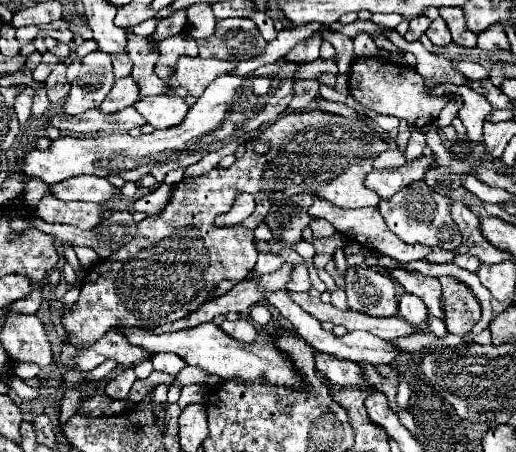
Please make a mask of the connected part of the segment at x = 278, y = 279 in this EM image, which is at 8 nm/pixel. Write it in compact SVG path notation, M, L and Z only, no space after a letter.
M285 263L279 271L271 273L271 275L269 275L269 285L265 285L265 287L269 287L269 291L277 291L279 287L285 287L285 283L287 283L289 273L291 273L291 269L293 269L293 267L295 267L295 265Z

